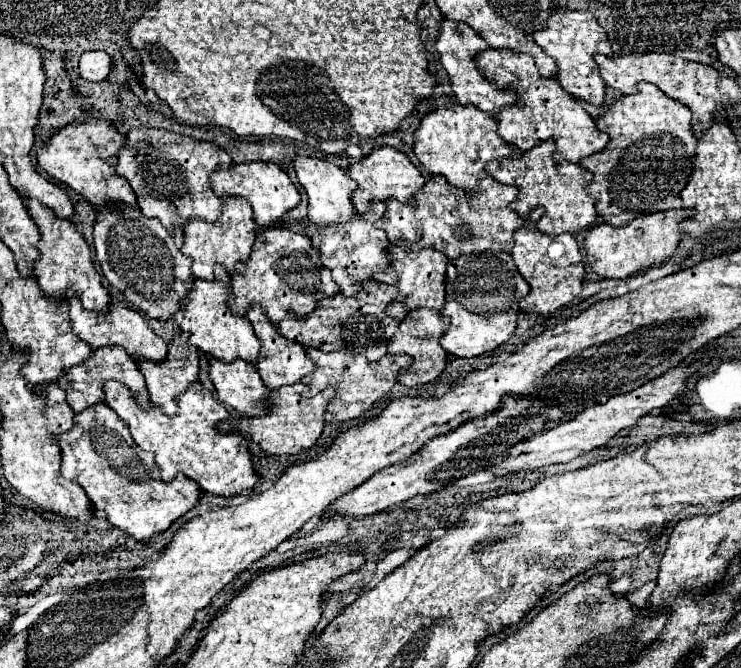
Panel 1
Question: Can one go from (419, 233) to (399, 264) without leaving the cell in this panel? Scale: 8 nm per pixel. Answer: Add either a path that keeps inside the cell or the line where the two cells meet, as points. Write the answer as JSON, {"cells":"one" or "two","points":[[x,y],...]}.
{"cells":"two","points":[[391,244],[415,252],[421,251],[426,247],[433,247],[444,253],[449,260]]}

